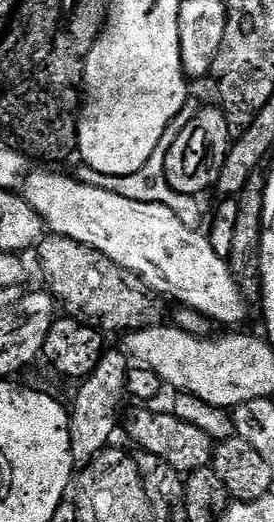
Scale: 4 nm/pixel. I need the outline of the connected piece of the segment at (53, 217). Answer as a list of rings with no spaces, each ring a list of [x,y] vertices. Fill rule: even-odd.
[[[29,172],[22,181],[24,202],[44,220],[45,226],[55,236],[68,237],[78,244],[98,250],[104,258],[132,273],[153,294],[163,295],[165,298],[173,297],[174,300],[180,301],[176,303],[183,308],[202,314],[209,322],[221,321],[224,325],[232,325],[228,327],[236,327],[247,315],[249,306],[240,294],[240,288],[234,283],[227,260],[214,255],[214,247],[210,247],[207,236],[203,232],[186,227],[186,223],[182,223],[182,219],[178,219],[178,215],[174,215],[170,207],[126,199],[117,193],[85,185],[83,180],[76,178],[75,181],[72,177],[63,177],[60,173],[31,173]]]

